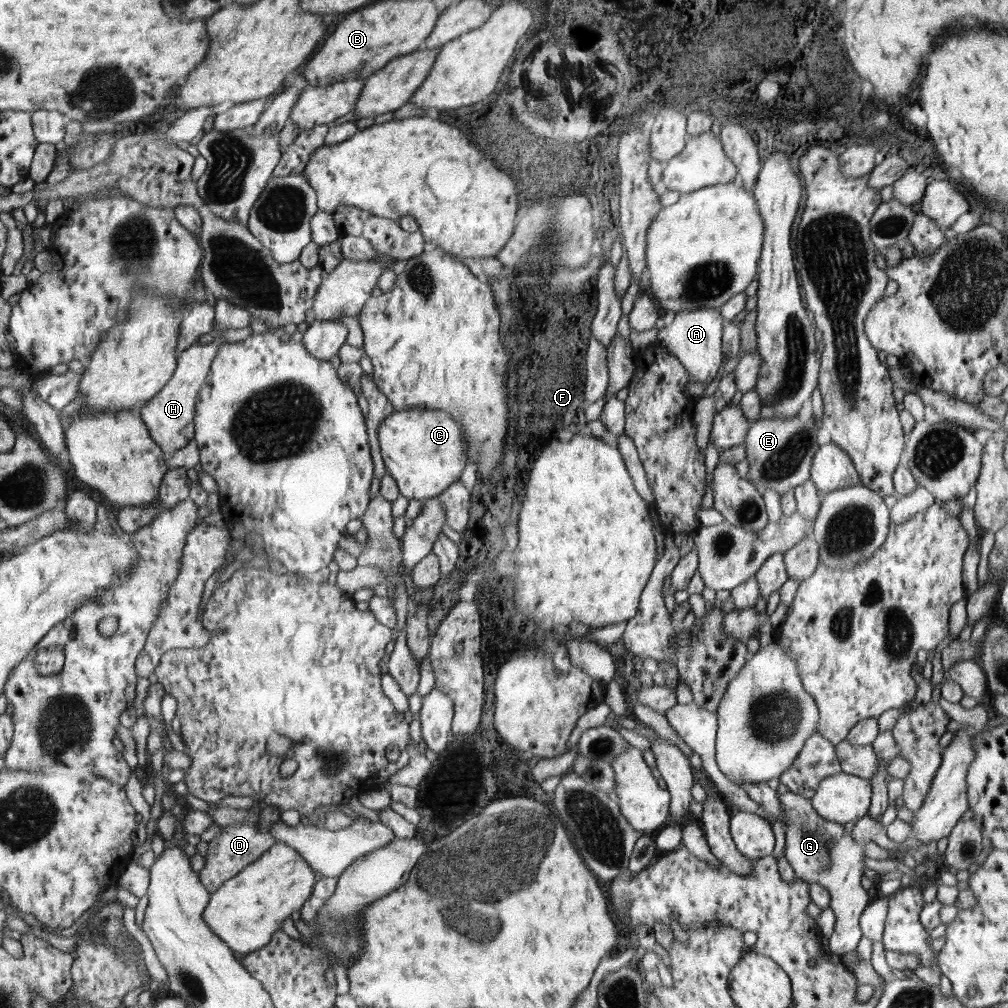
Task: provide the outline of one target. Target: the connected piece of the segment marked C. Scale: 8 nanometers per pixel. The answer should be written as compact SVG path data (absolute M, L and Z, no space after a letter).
M421 408L395 410L379 424L378 442L385 470L397 482L400 495L425 501L438 497L460 478L469 462L462 429L446 411Z

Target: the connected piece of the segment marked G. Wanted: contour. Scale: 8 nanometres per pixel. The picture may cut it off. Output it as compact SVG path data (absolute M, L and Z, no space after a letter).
M786 792L780 794L780 809L784 815L785 856L795 872L795 878L809 884L817 884L829 890L829 907L836 914L836 923L829 936L829 949L842 957L856 950L863 935L859 928L860 916L869 905L869 895L862 886L864 860L863 846L852 842L851 833L846 834L842 824L823 820L811 806L811 800Z

